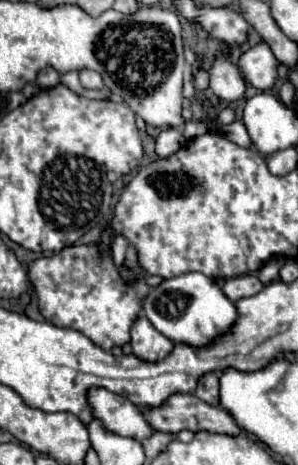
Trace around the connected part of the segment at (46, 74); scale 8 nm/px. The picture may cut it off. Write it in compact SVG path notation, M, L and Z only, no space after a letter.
M43 69L37 77L37 83L41 89L51 89L59 83L59 73L55 69Z

